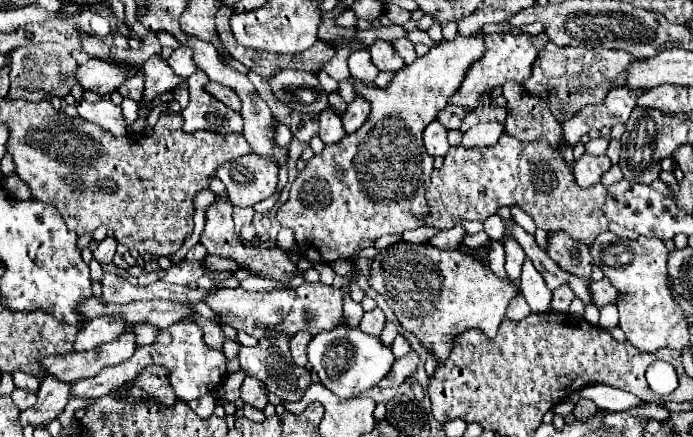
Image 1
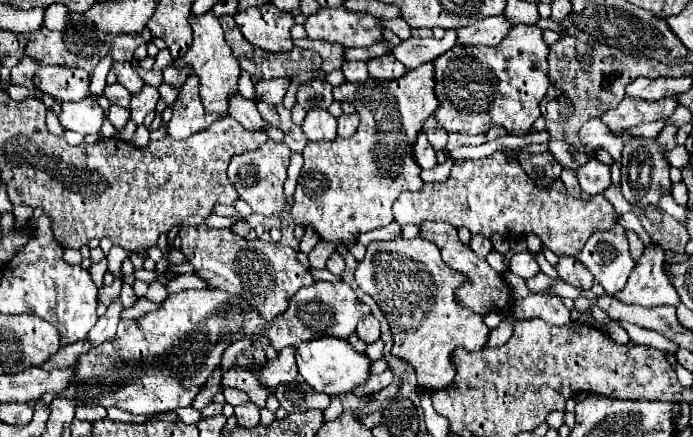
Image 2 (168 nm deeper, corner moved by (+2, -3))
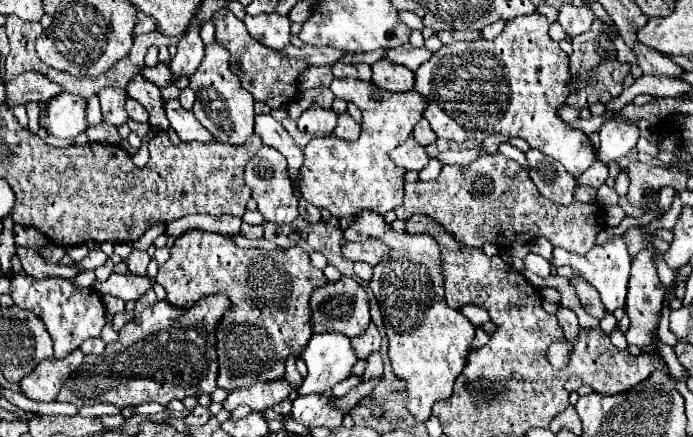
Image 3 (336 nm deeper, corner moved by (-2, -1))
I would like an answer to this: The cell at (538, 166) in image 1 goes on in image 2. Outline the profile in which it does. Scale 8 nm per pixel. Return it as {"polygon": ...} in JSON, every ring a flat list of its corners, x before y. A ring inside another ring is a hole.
{"polygon":[[496,151,484,159,454,161,450,177,444,183,426,183,418,193,402,193,392,211,400,225,446,221,454,227,468,227,470,233,482,233,484,237,492,233,504,237,536,233,556,255,578,255,594,231,610,231,618,221,612,203,602,193,582,201,568,195,560,179,552,181,550,187,538,187,520,167,518,159,504,151]]}

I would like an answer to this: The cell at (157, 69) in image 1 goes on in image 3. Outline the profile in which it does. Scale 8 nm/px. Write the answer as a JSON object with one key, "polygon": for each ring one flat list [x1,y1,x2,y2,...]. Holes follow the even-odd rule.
{"polygon":[[128,97,128,101,126,101,126,111,128,111,128,117,138,121,138,123,146,123,148,121,146,109,138,101,134,101,132,97]]}

